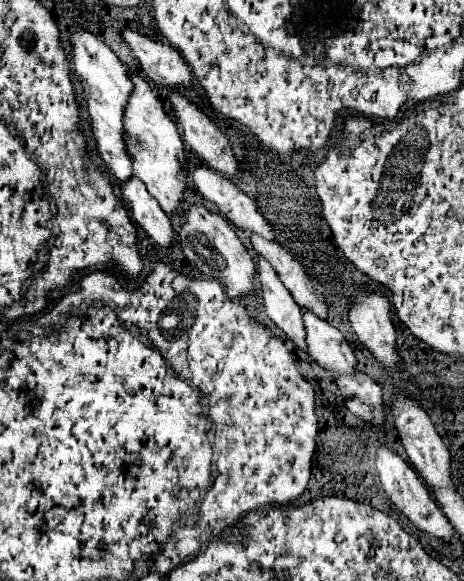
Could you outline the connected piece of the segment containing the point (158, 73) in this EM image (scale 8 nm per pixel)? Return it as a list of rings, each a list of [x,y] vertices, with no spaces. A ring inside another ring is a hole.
[[[121,28],[121,38],[127,42],[133,56],[139,60],[141,70],[155,84],[171,88],[191,84],[191,70],[173,46],[155,42],[131,28]]]

